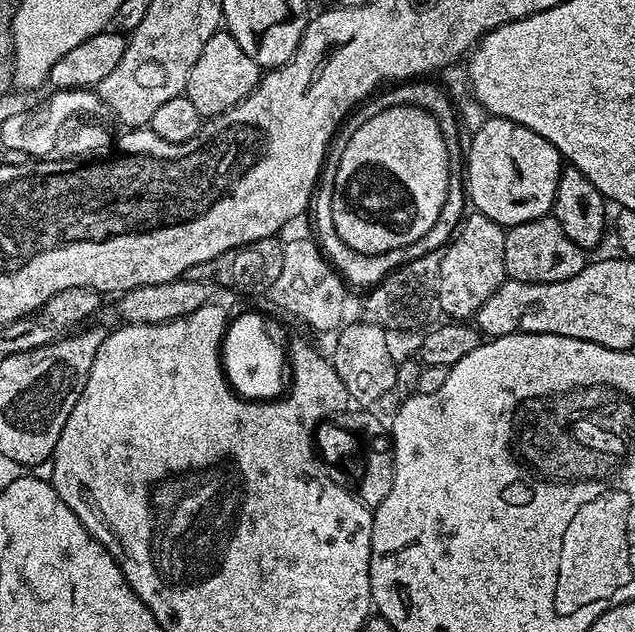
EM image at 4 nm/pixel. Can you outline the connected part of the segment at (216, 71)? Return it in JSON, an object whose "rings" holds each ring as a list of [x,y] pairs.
{"rings":[[[218,31],[209,39],[209,43],[205,43],[197,63],[193,63],[185,95],[193,103],[193,107],[197,107],[200,117],[210,119],[242,103],[259,86],[260,76],[259,65],[253,63],[253,59],[249,59],[245,51],[241,51],[237,39],[233,39],[231,33]]]}

